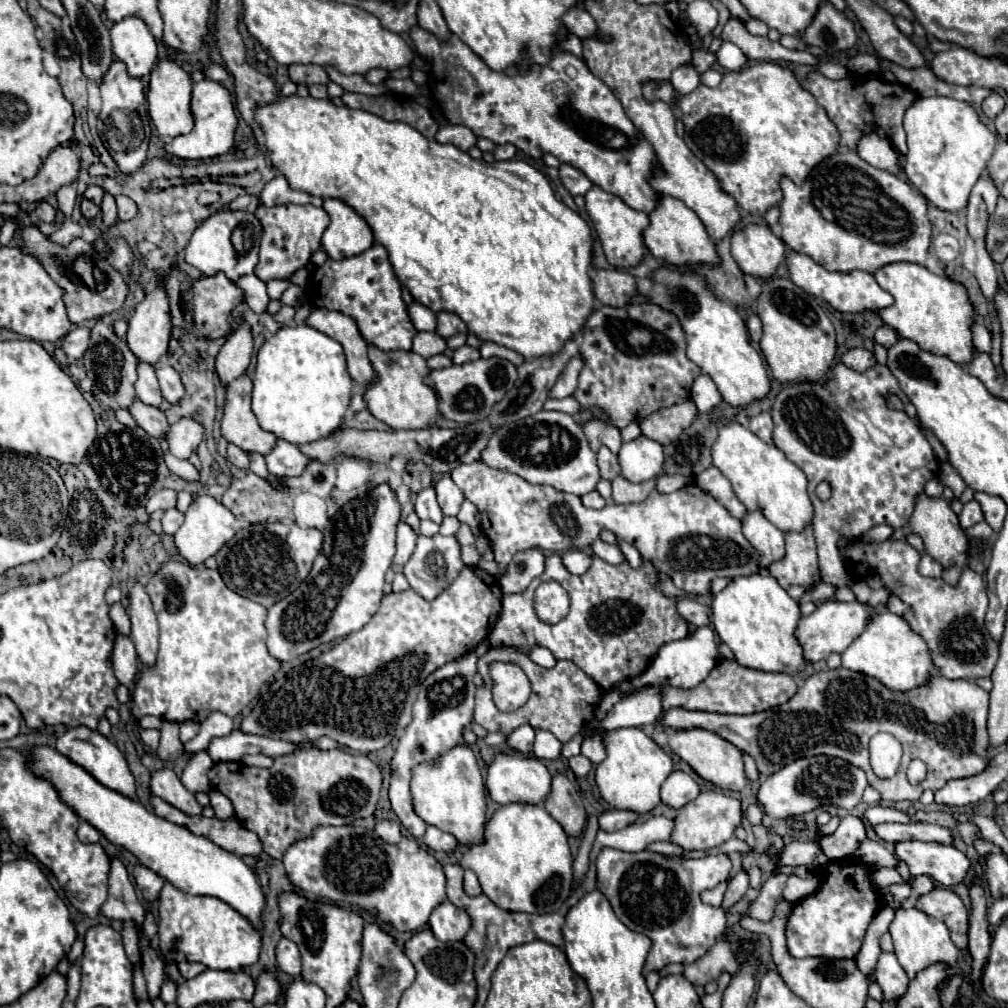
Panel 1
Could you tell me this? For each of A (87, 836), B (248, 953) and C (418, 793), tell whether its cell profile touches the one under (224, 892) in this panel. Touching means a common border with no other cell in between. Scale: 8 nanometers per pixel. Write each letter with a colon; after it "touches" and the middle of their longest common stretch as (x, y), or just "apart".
A: touches (92, 826)
B: touches (217, 898)
C: apart

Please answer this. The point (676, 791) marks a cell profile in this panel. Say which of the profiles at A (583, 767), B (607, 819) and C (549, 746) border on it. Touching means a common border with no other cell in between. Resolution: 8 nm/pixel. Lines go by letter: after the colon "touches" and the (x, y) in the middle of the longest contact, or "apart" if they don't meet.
A: apart
B: apart
C: apart

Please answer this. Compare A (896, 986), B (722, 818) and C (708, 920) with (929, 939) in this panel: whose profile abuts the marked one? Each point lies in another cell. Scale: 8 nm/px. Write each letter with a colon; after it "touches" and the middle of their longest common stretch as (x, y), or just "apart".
A: touches (901, 965)
B: apart
C: apart

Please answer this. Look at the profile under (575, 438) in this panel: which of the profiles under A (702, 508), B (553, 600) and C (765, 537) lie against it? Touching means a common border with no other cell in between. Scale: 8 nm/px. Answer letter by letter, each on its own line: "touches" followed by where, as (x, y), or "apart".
A: touches (528, 480)
B: apart
C: apart

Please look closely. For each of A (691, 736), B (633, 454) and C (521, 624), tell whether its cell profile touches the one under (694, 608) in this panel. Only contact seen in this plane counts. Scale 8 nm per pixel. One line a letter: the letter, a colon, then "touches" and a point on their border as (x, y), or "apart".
A: apart
B: apart
C: touches (679, 613)

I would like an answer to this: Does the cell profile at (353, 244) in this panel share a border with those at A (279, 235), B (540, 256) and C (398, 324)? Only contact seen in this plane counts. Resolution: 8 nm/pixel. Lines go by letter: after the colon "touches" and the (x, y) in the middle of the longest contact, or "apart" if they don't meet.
A: touches (325, 227)
B: touches (355, 212)
C: touches (351, 256)

